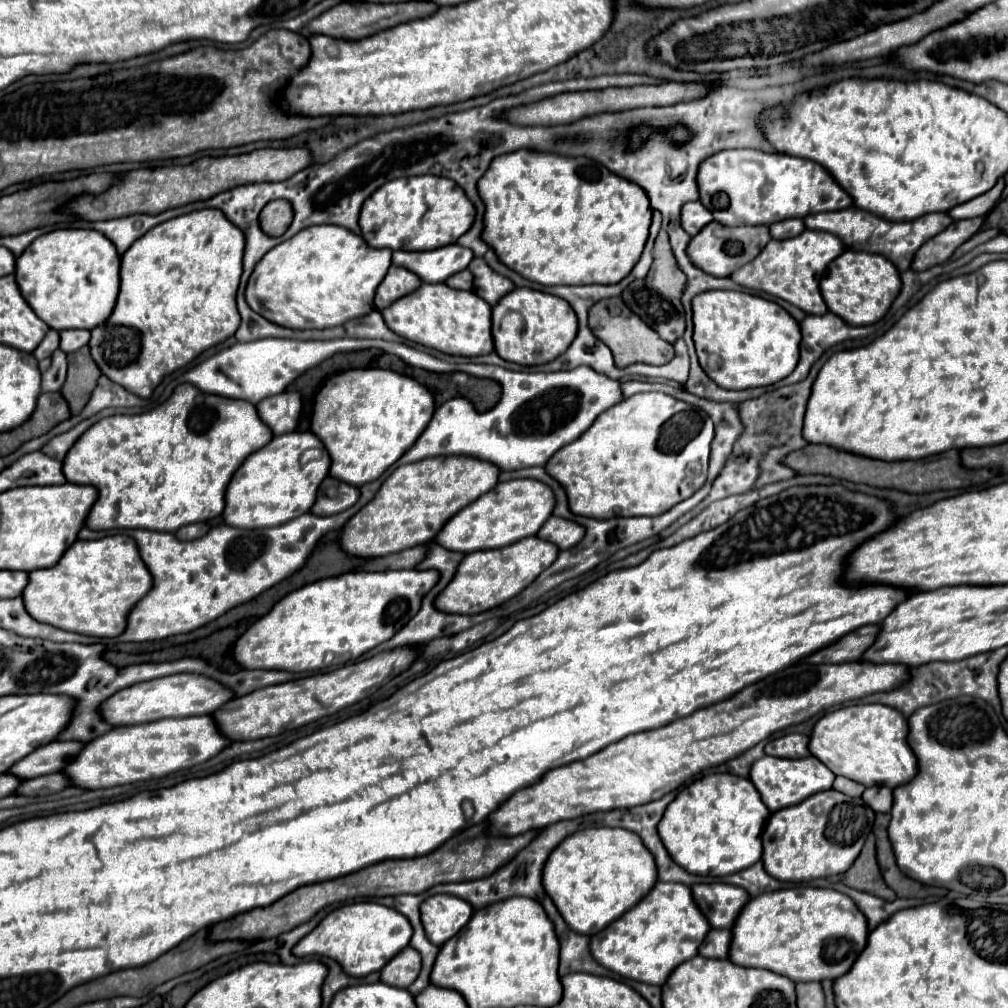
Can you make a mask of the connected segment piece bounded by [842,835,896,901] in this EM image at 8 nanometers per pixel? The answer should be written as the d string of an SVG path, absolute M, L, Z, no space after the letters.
M868 835L862 853L858 855L858 859L854 861L854 865L850 867L850 871L846 871L842 875L842 883L858 889L858 891L866 891L872 893L884 901L896 901L896 895L890 887L886 887L878 863L876 863L876 847L874 847L874 835Z

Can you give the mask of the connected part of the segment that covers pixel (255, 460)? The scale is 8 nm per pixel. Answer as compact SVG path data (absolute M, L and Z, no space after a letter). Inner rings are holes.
M312 431L276 435L266 447L252 453L234 473L226 489L224 521L232 527L260 529L296 519L312 509L318 487L328 477L328 469L330 455Z

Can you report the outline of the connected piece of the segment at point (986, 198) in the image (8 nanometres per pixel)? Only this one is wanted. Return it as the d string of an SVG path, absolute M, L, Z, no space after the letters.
M1000 179L1000 181L998 181L990 191L986 191L984 195L972 199L972 201L966 201L966 203L954 207L954 209L950 209L948 215L950 215L952 219L956 219L956 221L958 221L958 219L972 219L972 217L986 215L986 213L990 213L992 207L996 205L1002 189L1004 189L1004 179Z

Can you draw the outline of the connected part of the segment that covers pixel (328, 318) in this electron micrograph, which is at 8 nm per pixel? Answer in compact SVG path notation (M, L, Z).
M334 225L306 227L306 231L266 253L254 267L246 287L246 303L282 327L336 327L374 309L376 287L382 283L390 265L392 251L370 247L362 235Z

